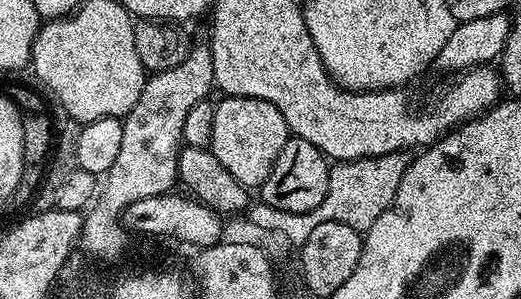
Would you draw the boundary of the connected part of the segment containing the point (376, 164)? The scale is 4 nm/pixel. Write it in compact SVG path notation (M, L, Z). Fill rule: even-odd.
M407 151L362 157L356 161L337 161L329 168L329 187L325 191L325 199L313 207L313 211L290 213L277 207L269 207L262 203L252 204L245 217L259 229L276 229L289 244L302 247L305 239L309 239L309 231L321 223L345 223L345 227L353 227L357 232L366 234L377 218L393 203L393 195L397 195L397 187L401 187L401 179L411 166L412 154Z

